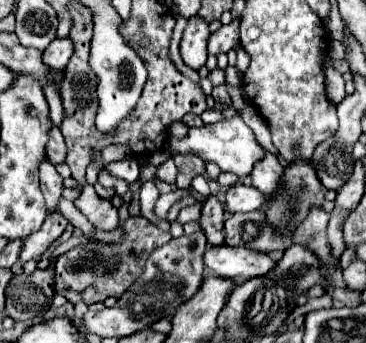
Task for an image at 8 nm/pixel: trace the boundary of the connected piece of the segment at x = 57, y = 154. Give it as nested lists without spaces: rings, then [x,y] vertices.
[[[58,127],[50,129],[50,141],[48,141],[48,161],[52,165],[60,165],[66,161],[66,143]]]

